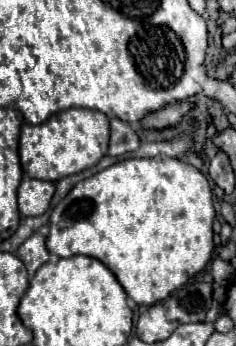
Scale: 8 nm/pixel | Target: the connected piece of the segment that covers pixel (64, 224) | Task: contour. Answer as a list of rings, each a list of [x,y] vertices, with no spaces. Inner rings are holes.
[[[124,159],[80,181],[52,211],[46,247],[58,257],[88,255],[102,261],[138,305],[154,305],[202,271],[214,253],[214,205],[208,179],[192,165],[160,159]]]

